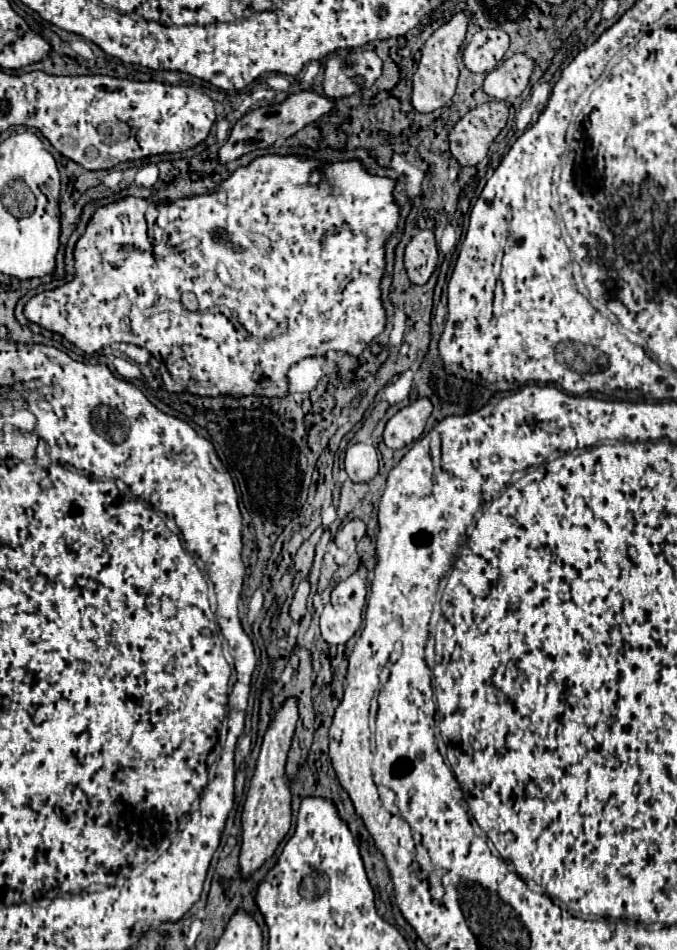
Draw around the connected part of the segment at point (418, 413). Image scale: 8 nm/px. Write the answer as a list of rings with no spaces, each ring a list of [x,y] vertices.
[[[418,397],[408,407],[400,409],[384,429],[384,443],[390,449],[402,449],[412,445],[424,431],[424,425],[432,413],[432,403],[424,397]]]

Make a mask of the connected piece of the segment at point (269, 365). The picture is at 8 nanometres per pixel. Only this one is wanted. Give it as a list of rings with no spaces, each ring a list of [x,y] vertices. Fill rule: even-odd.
[[[264,155],[254,159],[248,167],[238,167],[216,193],[212,195],[198,195],[180,199],[176,203],[166,205],[154,205],[140,197],[126,197],[122,201],[116,201],[112,205],[100,207],[92,221],[88,223],[84,235],[78,239],[74,249],[76,259],[76,277],[74,281],[54,289],[34,295],[26,307],[24,315],[28,321],[42,325],[48,331],[60,333],[70,343],[78,345],[84,353],[100,351],[106,345],[128,341],[138,347],[148,349],[160,363],[162,381],[166,391],[170,393],[196,393],[196,395],[208,395],[218,397],[220,393],[256,393],[264,397],[284,397],[288,395],[288,379],[286,371],[292,363],[298,363],[304,357],[314,355],[326,355],[326,351],[346,351],[350,355],[360,355],[364,347],[384,331],[386,325],[386,313],[380,301],[380,279],[384,277],[384,243],[386,239],[396,231],[398,213],[400,207],[394,203],[392,191],[396,181],[388,177],[372,177],[366,167],[360,161],[348,161],[348,163],[334,163],[324,165],[324,175],[318,185],[310,183],[312,171],[320,167],[320,161],[308,159],[308,157],[280,157],[280,155]],[[224,275],[230,277],[230,283],[224,283]],[[192,291],[198,295],[200,309],[196,313],[190,313],[180,303],[182,293]]]

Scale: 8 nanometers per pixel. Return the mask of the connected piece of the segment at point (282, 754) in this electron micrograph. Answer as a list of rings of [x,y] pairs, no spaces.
[[[286,699],[282,709],[274,715],[262,743],[262,751],[256,763],[254,777],[250,781],[248,797],[242,811],[242,851],[240,851],[240,869],[242,875],[254,873],[266,859],[272,857],[280,841],[290,831],[292,823],[292,805],[290,805],[290,789],[286,783],[286,755],[290,749],[290,741],[294,735],[294,727],[298,721],[296,699]]]

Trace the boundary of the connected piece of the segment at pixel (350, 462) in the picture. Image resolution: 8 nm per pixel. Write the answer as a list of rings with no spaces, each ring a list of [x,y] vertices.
[[[356,443],[346,449],[346,473],[354,483],[366,483],[378,473],[378,457],[372,443]]]

